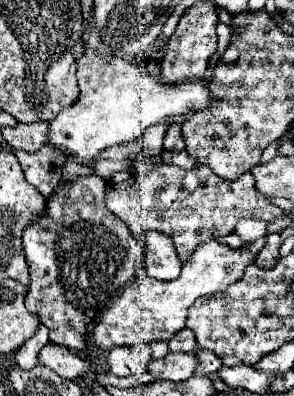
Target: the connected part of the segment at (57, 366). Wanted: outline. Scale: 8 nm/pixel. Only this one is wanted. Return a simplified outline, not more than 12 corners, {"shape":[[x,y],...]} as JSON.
{"shape":[[45,344],[39,364],[65,380],[87,374],[89,362],[59,344]]}

